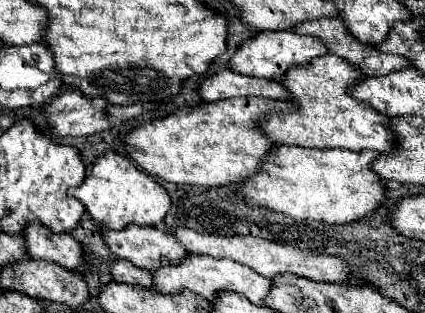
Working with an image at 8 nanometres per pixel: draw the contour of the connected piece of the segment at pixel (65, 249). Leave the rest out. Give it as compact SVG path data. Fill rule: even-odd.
M33 223L33 227L25 227L23 239L29 247L31 259L53 261L71 271L81 271L85 267L83 249L79 241L75 241L69 233L49 235L49 231L41 227L41 223Z

